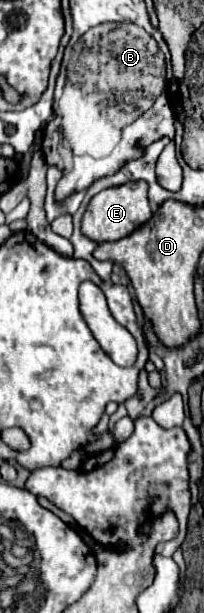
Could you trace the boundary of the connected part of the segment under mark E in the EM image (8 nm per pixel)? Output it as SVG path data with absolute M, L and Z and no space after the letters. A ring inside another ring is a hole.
M144 181L126 183L122 187L104 189L92 197L82 219L82 233L96 243L118 241L124 239L126 235L132 235L138 227L142 227L150 219L152 219L152 209L148 201L148 185Z

